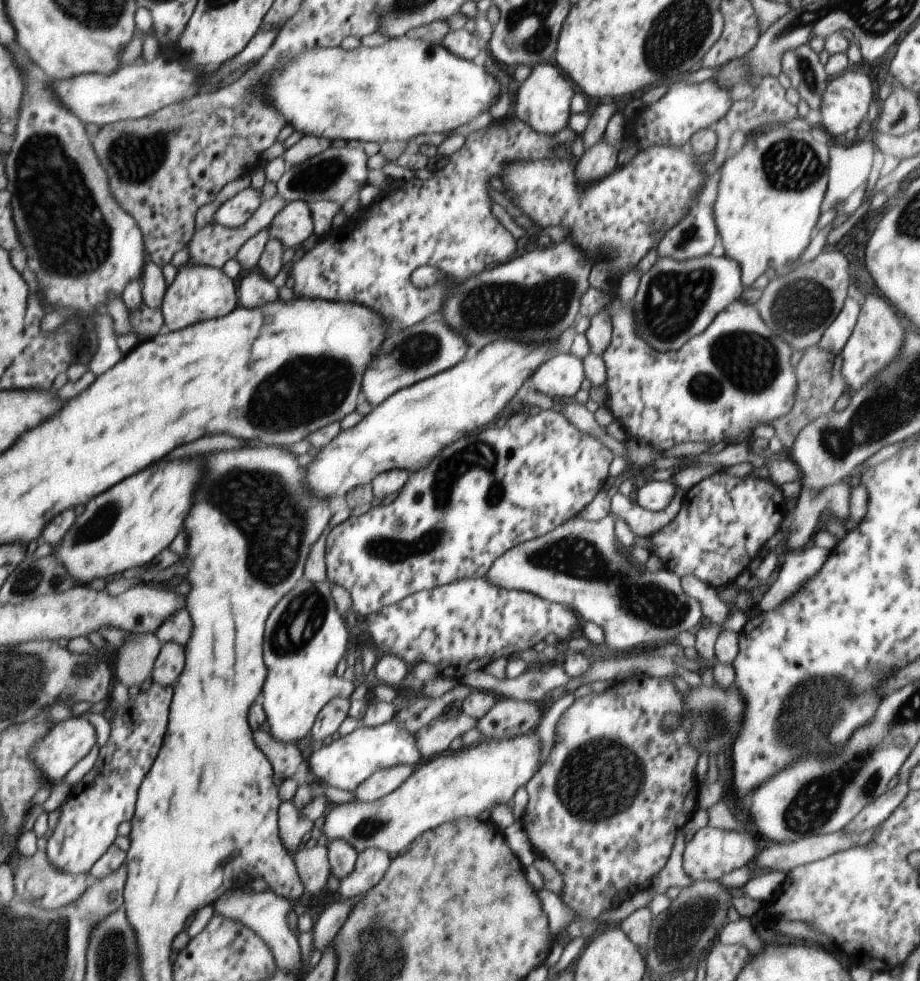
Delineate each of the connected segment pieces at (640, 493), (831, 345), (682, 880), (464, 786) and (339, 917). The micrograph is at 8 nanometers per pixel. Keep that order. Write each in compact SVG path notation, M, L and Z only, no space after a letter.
M652 481L636 492L638 506L652 512L663 511L678 494L677 485L672 481Z
M847 297L838 318L835 318L834 322L826 328L817 346L830 352L841 352L847 346L852 331L855 330L856 320L859 320L858 312L861 310L856 300Z
M678 830L680 836L676 836L676 842L674 842L674 850L671 850L670 856L666 866L660 871L660 874L654 878L652 882L652 888L650 891L655 894L664 894L666 890L670 888L684 888L684 886L690 886L695 880L692 880L684 868L683 864L683 853L685 845L688 840L688 835L682 830Z
M534 731L510 738L510 740L483 740L473 746L462 748L457 752L423 761L420 770L415 772L402 786L374 802L353 802L338 804L326 817L324 834L328 843L336 840L348 840L348 844L357 853L368 848L382 849L393 855L400 855L420 836L451 820L460 817L480 816L482 812L490 812L498 804L508 804L520 786L526 786L532 776L539 771L542 744L540 736Z
M345 898L322 912L313 930L314 952L318 951L319 954L322 954L330 948L330 942L336 940L340 931L346 926L354 903L355 900L352 898Z

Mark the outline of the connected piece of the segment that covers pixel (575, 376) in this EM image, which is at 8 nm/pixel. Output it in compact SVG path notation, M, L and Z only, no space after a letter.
M572 354L552 355L532 375L532 390L557 401L571 400L584 382L582 359Z

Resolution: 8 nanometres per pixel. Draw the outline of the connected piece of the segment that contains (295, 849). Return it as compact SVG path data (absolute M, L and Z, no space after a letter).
M283 802L280 812L280 834L282 845L295 856L301 851L302 840L306 838L311 823L300 816L302 811L294 802Z

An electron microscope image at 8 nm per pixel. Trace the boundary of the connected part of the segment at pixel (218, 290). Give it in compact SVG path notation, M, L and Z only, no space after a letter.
M203 264L186 265L178 270L176 280L169 288L164 300L162 315L164 325L170 326L170 330L182 330L186 326L210 320L210 318L222 318L232 314L240 306L239 279L230 278L221 268L204 266Z

